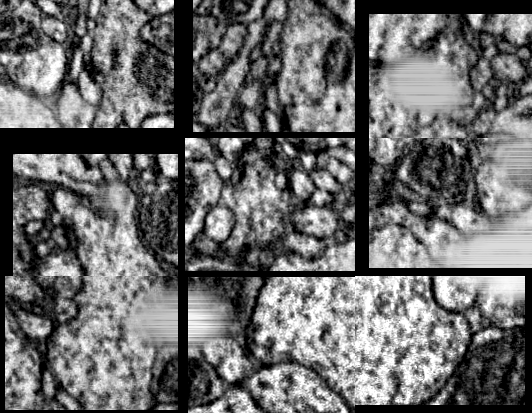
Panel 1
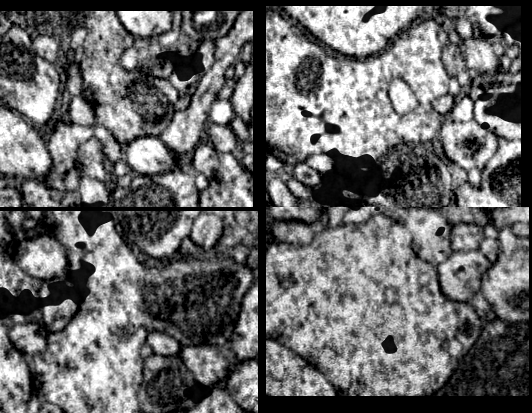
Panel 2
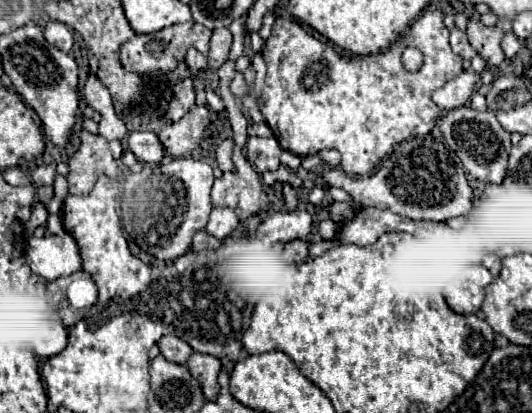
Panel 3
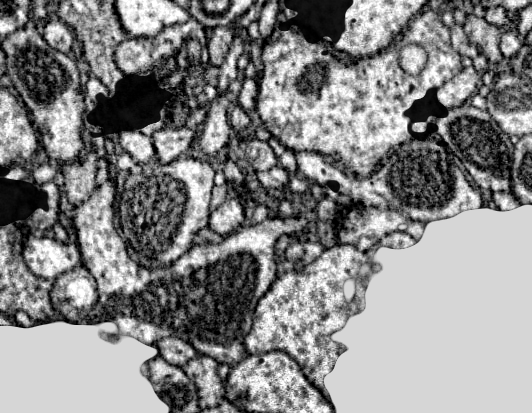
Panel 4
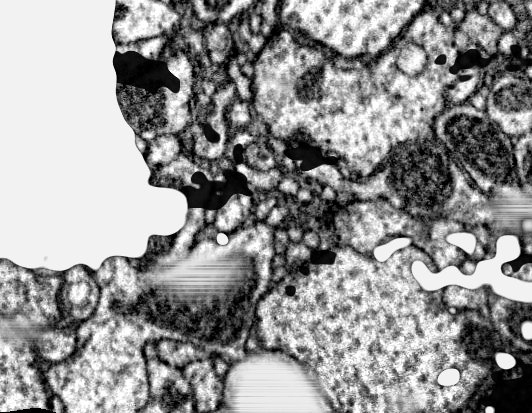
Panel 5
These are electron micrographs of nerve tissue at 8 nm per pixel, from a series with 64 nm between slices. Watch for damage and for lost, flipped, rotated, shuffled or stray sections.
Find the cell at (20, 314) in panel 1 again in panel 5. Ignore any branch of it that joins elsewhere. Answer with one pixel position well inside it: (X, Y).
(56, 344)

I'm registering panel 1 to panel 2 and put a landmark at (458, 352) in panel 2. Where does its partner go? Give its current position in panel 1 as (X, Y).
(454, 360)

